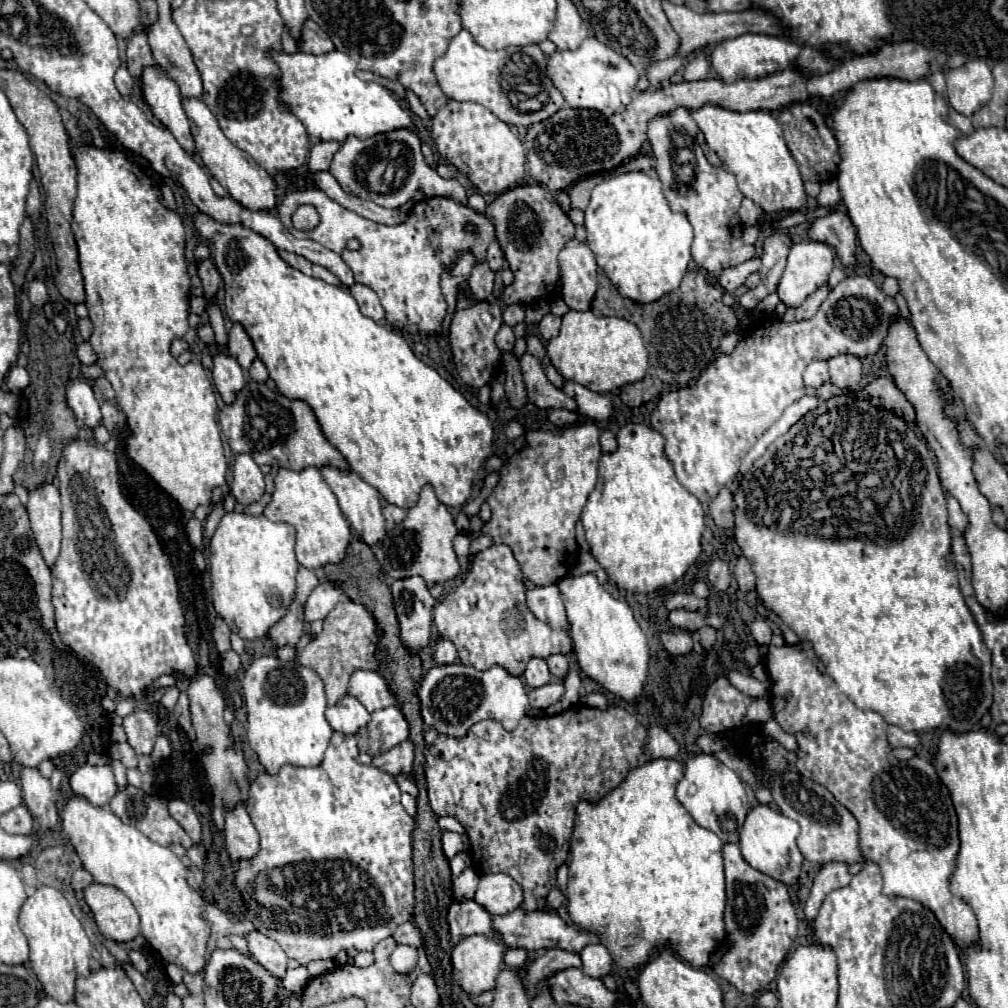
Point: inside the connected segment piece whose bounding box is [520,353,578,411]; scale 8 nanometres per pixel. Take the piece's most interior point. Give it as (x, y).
(540, 390)

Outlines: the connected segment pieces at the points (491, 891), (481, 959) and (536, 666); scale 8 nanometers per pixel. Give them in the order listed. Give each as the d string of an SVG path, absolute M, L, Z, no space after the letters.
M488 873L480 877L474 901L492 915L504 915L522 903L522 889L510 875Z
M470 935L452 949L452 967L456 983L468 995L480 995L494 987L494 979L504 965L504 943Z
M530 659L526 671L524 671L524 679L530 687L542 687L546 683L550 683L552 675L548 671L548 665L544 659Z

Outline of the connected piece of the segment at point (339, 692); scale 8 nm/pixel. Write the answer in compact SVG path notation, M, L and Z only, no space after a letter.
M348 599L340 601L324 619L322 633L310 641L302 653L296 655L296 661L304 667L314 669L326 687L328 705L338 703L348 691L348 679L358 669L376 669L374 649L378 641L378 625L364 609L364 605L356 605Z

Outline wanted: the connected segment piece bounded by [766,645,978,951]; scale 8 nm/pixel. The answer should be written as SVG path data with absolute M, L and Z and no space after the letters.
M790 645L768 647L766 671L772 683L770 705L774 711L774 721L798 741L798 773L824 785L856 817L860 825L860 851L866 861L880 865L884 877L884 893L918 899L924 907L930 907L934 915L938 915L942 927L954 935L958 947L966 951L968 945L978 939L978 925L972 907L964 899L954 897L948 889L948 877L954 871L960 845L958 821L950 793L938 779L936 769L922 757L900 763L892 755L892 747L886 737L888 723L874 711L856 709L856 705L836 687L836 683L816 667L806 651L794 649Z

